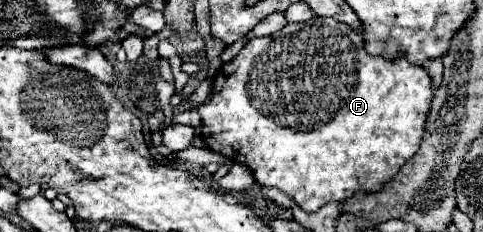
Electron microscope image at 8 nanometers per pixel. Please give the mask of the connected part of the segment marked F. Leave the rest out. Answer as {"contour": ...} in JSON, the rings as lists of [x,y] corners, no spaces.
{"contour":[[[321,19],[321,23],[305,23],[301,29],[301,23],[289,23],[281,31],[277,31],[273,37],[257,37],[249,39],[249,43],[233,57],[229,63],[225,63],[219,73],[213,79],[213,91],[209,95],[209,101],[199,105],[197,111],[201,115],[201,133],[205,137],[205,145],[225,157],[229,157],[235,163],[243,163],[253,171],[253,177],[263,187],[277,187],[285,195],[289,195],[303,211],[313,213],[319,207],[327,205],[329,201],[343,203],[349,199],[355,191],[377,191],[385,181],[389,181],[403,165],[405,161],[419,149],[421,137],[423,137],[423,125],[429,113],[429,105],[433,99],[433,85],[427,71],[419,65],[413,65],[407,61],[405,55],[399,55],[395,59],[385,59],[381,55],[369,55],[363,45],[361,33],[353,31],[349,25],[339,23],[335,19]]]}

